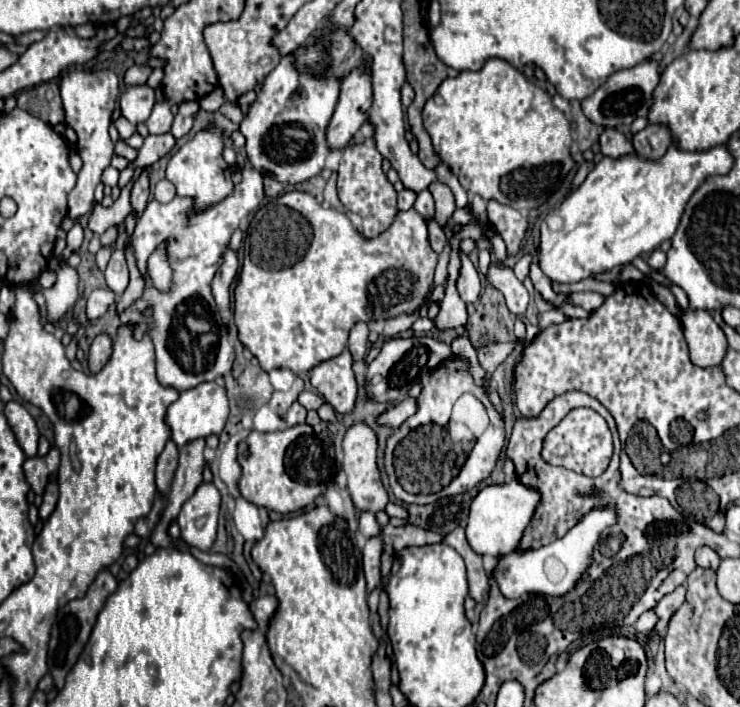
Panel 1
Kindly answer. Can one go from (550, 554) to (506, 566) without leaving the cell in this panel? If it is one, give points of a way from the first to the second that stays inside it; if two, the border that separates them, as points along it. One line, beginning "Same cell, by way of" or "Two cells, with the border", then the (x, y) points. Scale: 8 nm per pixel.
Same cell, by way of (527, 561)

